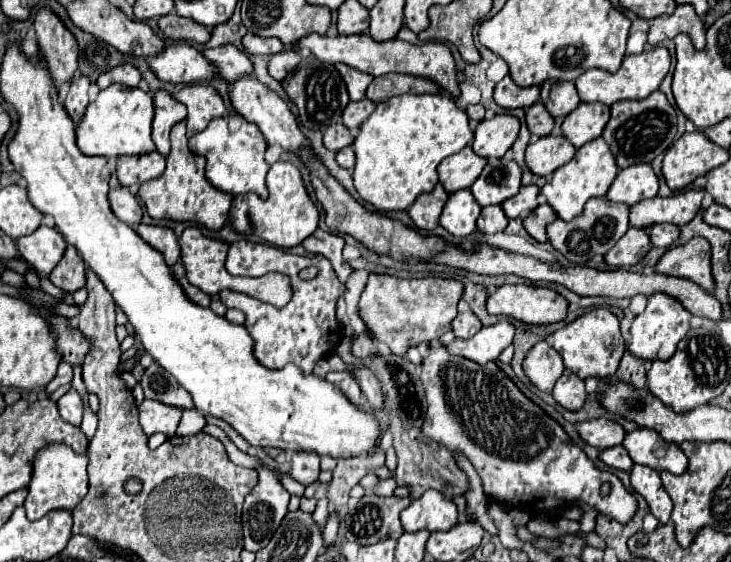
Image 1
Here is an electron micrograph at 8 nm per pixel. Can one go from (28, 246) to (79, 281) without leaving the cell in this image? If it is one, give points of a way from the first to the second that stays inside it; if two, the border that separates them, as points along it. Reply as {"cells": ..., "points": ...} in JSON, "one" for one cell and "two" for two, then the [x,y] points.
{"cells":"two","points":[[48,276],[55,268],[55,265],[63,258],[67,245]]}

